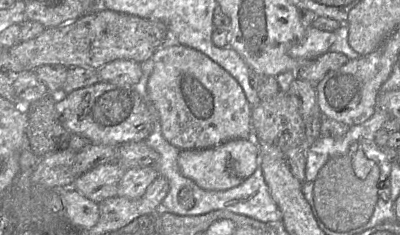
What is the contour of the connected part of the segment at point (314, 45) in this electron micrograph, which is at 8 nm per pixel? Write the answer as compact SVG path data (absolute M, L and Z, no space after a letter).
M310 25L303 39L290 48L289 56L298 60L314 59L328 52L335 40L335 31L319 30Z

